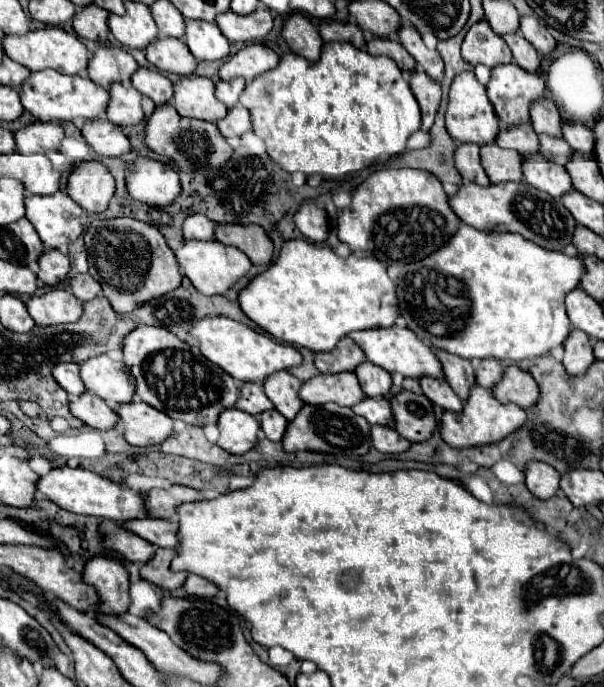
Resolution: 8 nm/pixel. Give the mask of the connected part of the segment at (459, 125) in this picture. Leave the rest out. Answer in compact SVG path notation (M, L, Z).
M462 71L454 77L448 93L448 109L446 109L446 129L452 135L452 139L460 143L476 143L486 145L494 143L498 135L498 119L494 115L494 107L486 97L486 87L478 83L476 75L472 71Z

